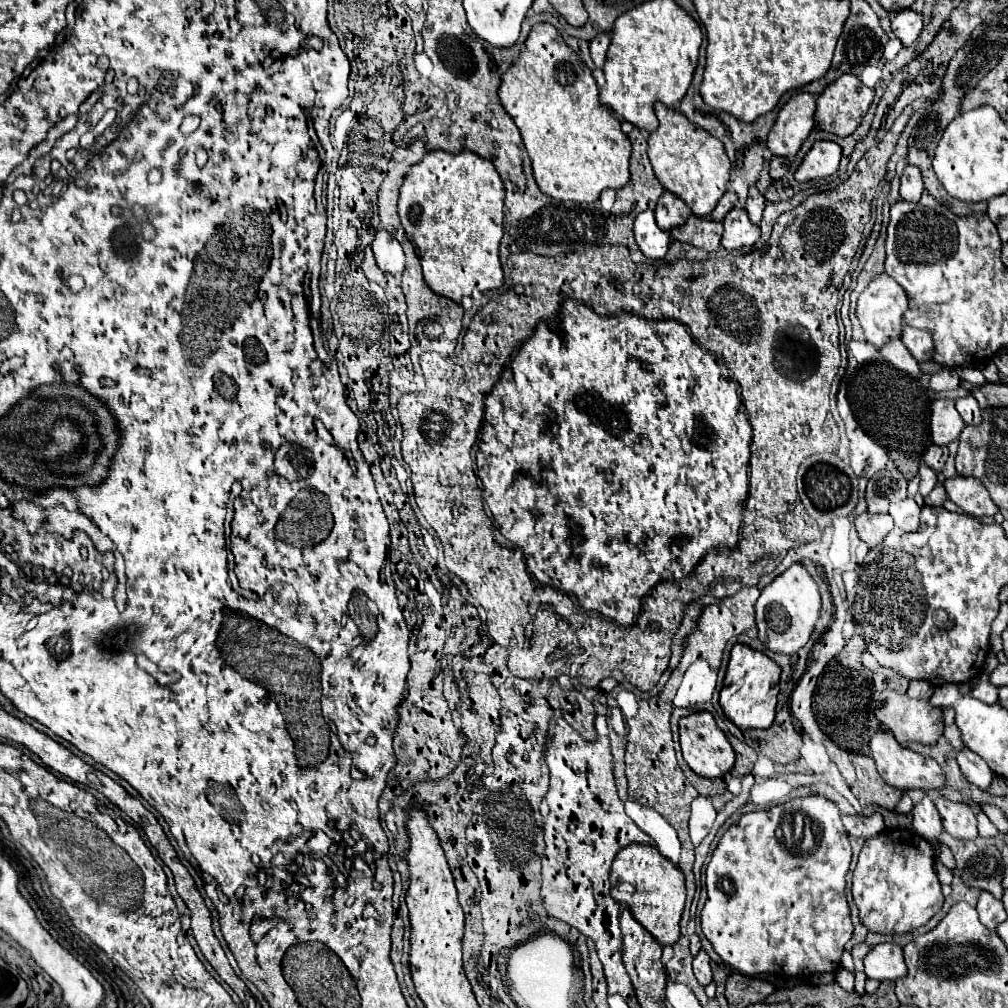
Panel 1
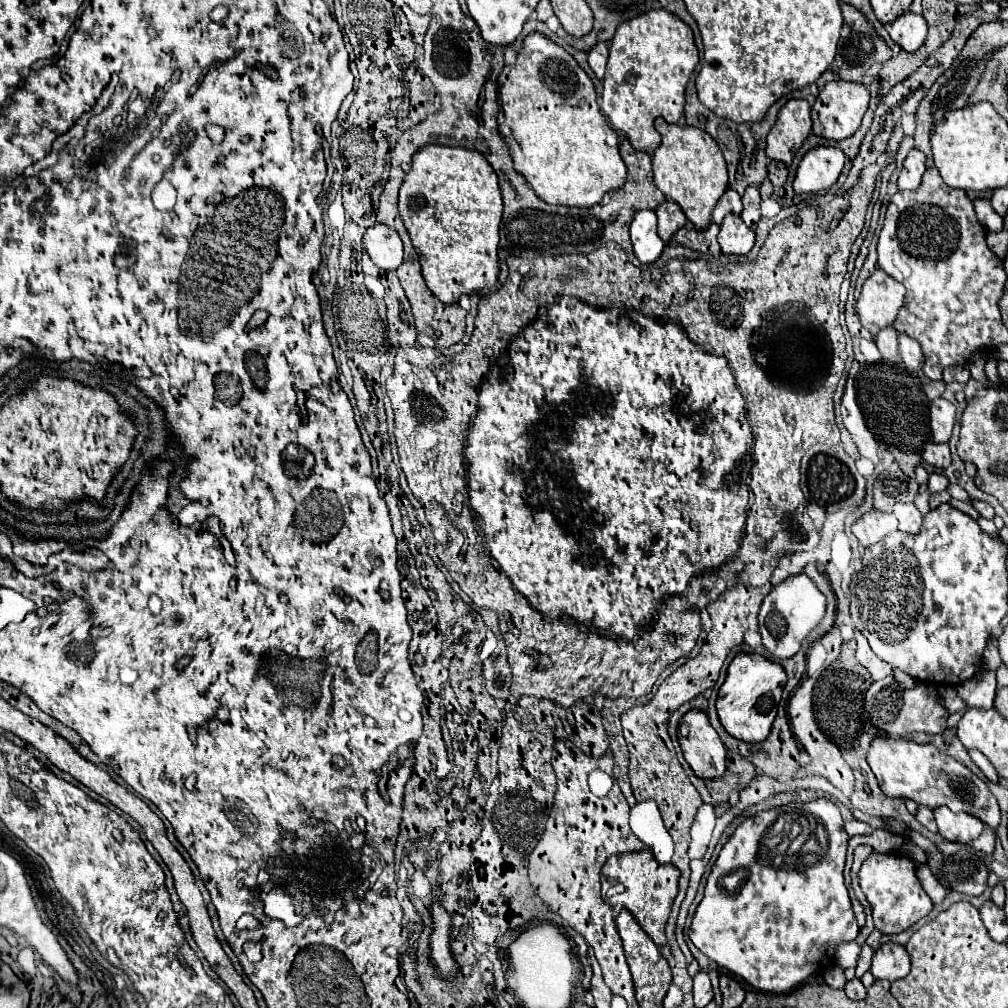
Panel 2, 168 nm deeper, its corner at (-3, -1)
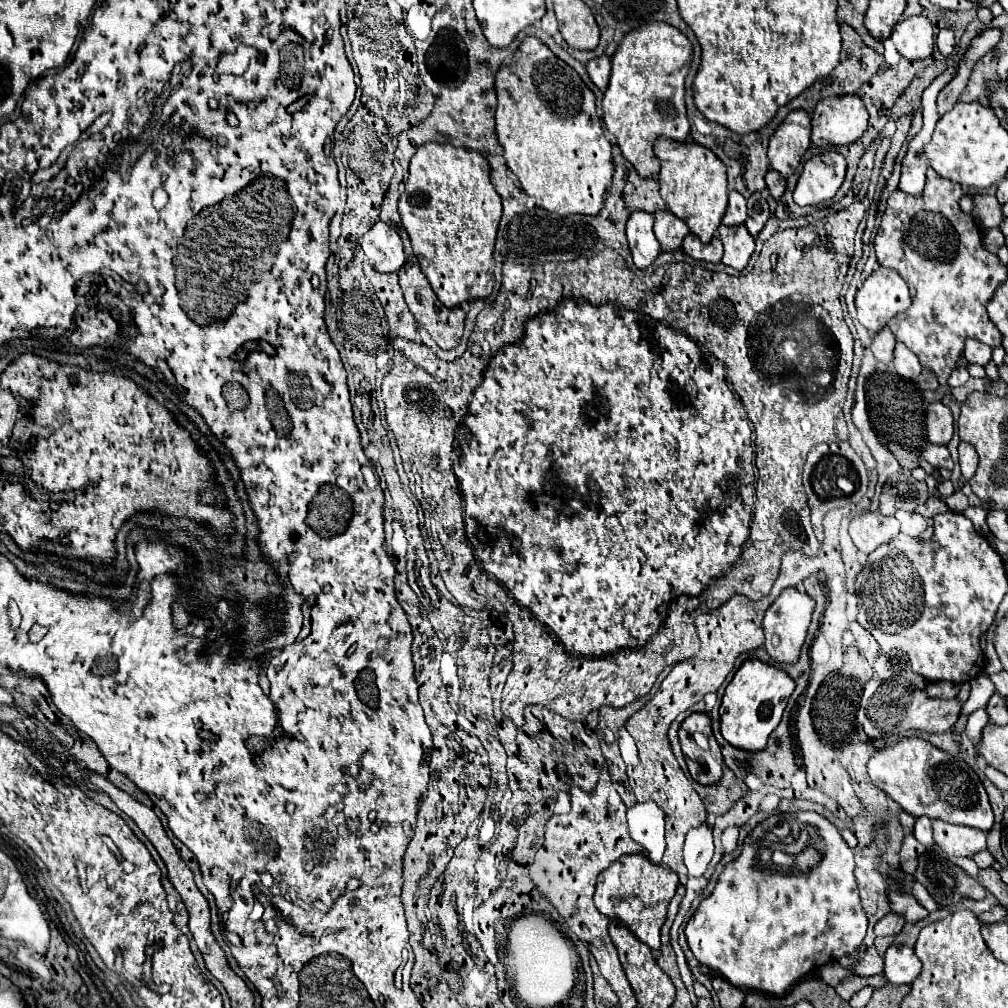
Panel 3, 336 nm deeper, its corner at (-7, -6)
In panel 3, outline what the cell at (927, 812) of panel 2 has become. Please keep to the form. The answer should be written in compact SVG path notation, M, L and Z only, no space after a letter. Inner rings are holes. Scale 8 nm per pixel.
M919 817L915 821L915 829L913 829L913 837L923 843L925 847L931 847L933 841L933 829L931 829L931 819L929 817Z

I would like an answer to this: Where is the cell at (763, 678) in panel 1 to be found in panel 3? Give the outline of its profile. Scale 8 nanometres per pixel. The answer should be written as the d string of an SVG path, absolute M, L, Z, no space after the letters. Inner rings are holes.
M747 659L733 681L727 685L721 699L721 735L737 749L743 751L761 751L767 745L769 735L779 725L787 699L795 689L795 681L781 669L761 663L759 659Z

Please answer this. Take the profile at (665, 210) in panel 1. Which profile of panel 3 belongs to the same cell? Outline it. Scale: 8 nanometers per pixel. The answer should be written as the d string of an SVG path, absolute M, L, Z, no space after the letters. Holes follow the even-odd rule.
M655 211L655 237L661 243L661 251L675 251L689 235L689 227L671 211Z

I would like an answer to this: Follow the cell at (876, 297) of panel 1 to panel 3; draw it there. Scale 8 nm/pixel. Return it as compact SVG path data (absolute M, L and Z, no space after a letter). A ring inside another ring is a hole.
M877 267L857 289L855 307L857 321L871 333L877 333L891 317L911 307L911 295L897 271Z

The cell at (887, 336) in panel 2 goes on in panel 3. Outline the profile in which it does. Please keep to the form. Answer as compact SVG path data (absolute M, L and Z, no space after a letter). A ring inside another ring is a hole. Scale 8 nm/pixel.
M883 327L881 331L877 331L877 335L873 337L873 343L871 343L871 351L873 351L873 355L877 357L877 361L891 363L895 343L897 343L897 341L895 341L895 335L891 333L889 327Z

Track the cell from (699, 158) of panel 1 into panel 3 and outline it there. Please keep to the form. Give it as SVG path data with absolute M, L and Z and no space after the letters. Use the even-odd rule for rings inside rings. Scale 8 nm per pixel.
M671 139L655 141L655 155L661 163L661 173L657 177L659 191L667 209L685 221L689 231L709 243L727 207L727 171L721 159L707 147L697 143L675 143Z

